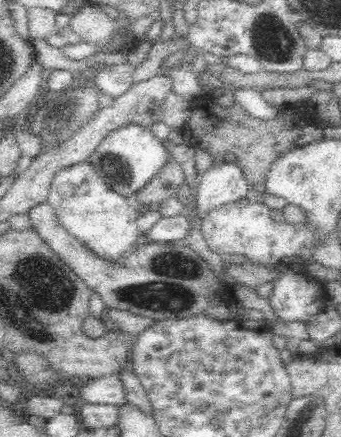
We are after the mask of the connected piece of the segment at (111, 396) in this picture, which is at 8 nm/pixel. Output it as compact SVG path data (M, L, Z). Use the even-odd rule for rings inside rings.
M119 375L94 379L81 390L82 396L88 403L99 402L122 407L130 402L125 392L125 381Z

